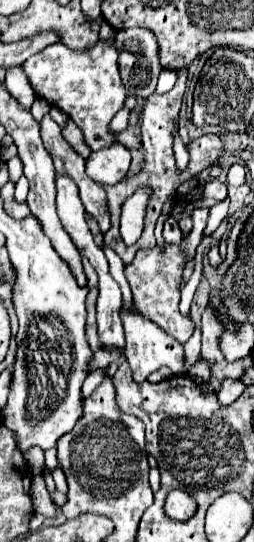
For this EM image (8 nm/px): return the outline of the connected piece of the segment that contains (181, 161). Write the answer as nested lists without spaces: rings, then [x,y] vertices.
[[[176,136],[176,140],[174,140],[174,154],[176,154],[176,166],[178,166],[178,172],[186,170],[190,156],[188,156],[188,150],[184,148],[180,136]]]

